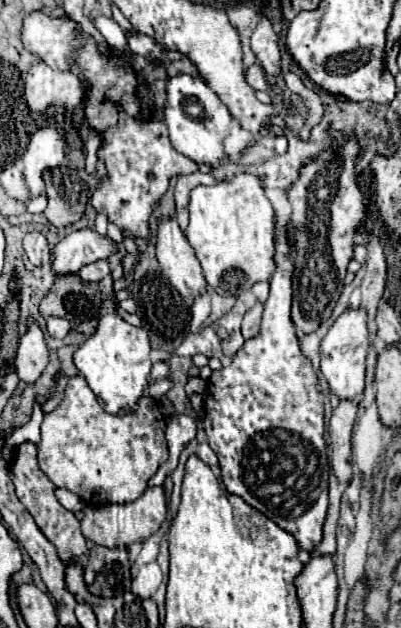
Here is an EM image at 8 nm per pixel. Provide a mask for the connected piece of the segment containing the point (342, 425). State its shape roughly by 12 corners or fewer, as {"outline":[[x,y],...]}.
{"outline":[[341,401],[329,421],[331,465],[349,485],[357,405]]}

